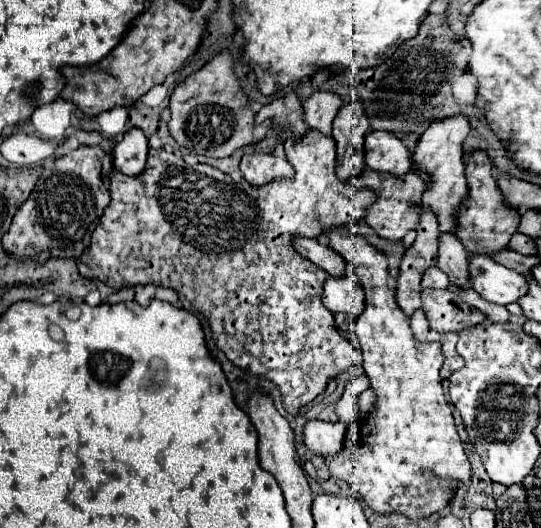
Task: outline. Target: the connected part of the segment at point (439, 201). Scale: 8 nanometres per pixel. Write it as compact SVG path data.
M465 116L445 118L433 122L419 140L417 150L413 152L413 170L427 174L427 190L421 196L419 206L423 210L431 210L437 216L439 232L451 232L457 224L457 214L461 204L465 202L467 180L465 180L465 164L463 164L463 140L469 134L469 120Z

